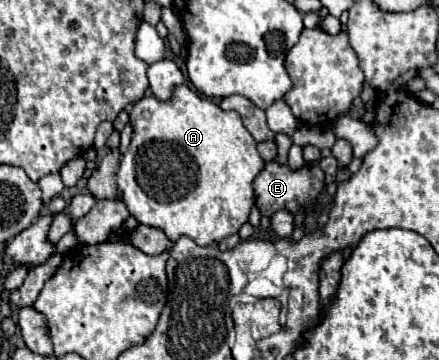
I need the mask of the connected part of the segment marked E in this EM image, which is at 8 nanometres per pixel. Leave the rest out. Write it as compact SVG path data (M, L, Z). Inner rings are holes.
M270 162L270 164L266 164L262 174L254 182L256 206L260 208L260 214L264 214L264 216L272 216L278 210L290 210L296 214L304 206L312 208L314 198L320 194L322 186L324 186L322 170L318 170L318 164L312 168L302 166L298 172L292 172L288 166L280 166L278 162Z

